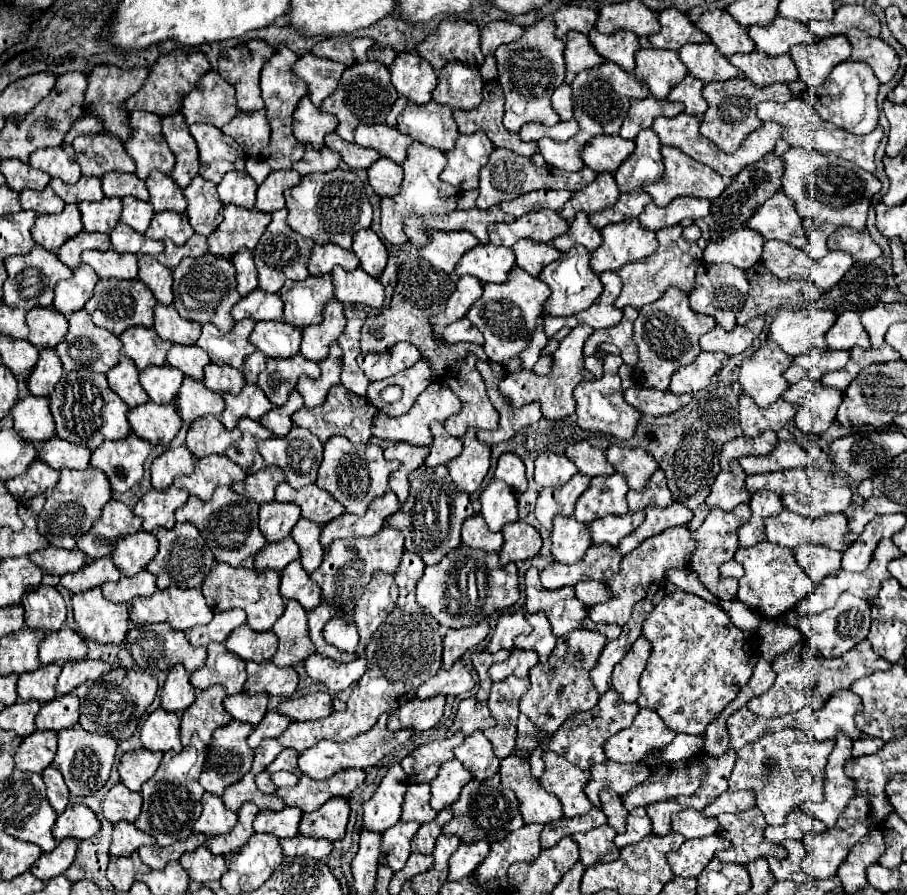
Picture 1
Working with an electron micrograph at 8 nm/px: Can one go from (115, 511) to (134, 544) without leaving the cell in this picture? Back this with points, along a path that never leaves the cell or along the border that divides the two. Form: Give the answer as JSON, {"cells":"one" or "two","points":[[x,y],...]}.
{"cells":"two","points":[[110,557],[114,549],[114,540],[126,537],[127,535],[135,534],[137,533],[137,531],[142,530]]}

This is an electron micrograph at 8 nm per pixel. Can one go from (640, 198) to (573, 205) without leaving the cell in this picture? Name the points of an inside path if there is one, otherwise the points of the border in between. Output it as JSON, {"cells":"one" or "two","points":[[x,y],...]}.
{"cells":"two","points":[[588,215],[598,213],[599,211],[604,211],[607,207],[612,207],[616,203],[616,200],[619,198],[620,193]]}

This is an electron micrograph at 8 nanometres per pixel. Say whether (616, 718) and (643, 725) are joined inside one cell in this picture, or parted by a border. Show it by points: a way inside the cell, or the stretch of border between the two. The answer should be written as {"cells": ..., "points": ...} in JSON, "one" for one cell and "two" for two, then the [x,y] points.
{"cells":"two","points":[[608,760],[605,755],[604,744],[621,729],[631,726],[640,708]]}

